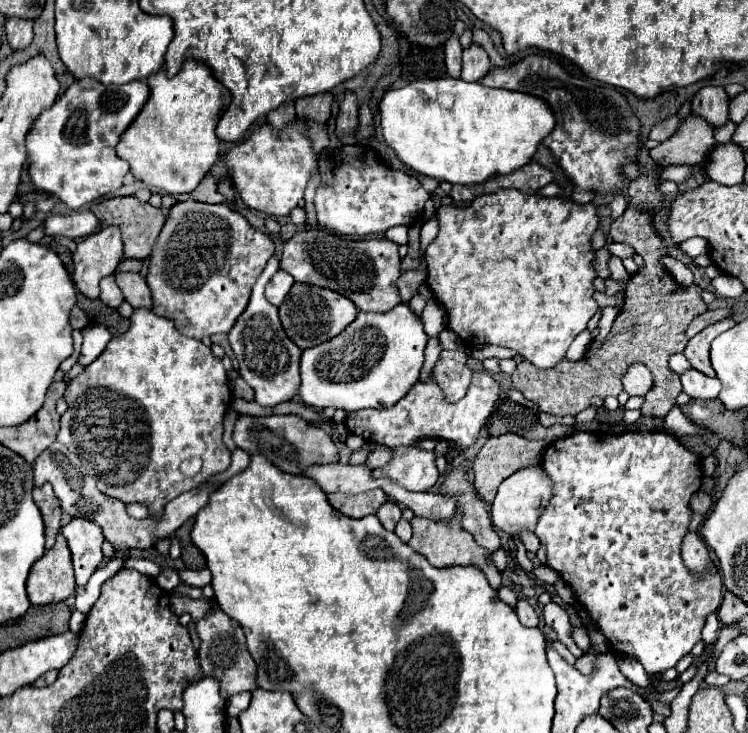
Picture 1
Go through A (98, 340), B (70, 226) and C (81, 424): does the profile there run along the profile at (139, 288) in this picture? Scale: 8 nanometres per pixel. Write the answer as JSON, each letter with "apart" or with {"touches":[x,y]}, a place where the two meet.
{"A":"apart","B":"apart","C":{"touches":[143,307]}}

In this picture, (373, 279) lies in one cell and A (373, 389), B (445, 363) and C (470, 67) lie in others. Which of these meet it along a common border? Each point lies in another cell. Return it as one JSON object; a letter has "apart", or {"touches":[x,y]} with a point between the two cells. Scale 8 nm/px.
{"A":{"touches":[380,312]},"B":"apart","C":"apart"}

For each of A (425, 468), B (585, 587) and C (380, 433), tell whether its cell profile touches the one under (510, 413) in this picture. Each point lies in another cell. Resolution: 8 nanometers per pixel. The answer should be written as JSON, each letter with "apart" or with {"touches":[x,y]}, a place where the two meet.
{"A":"apart","B":{"touches":[560,437]},"C":{"touches":[493,412]}}

